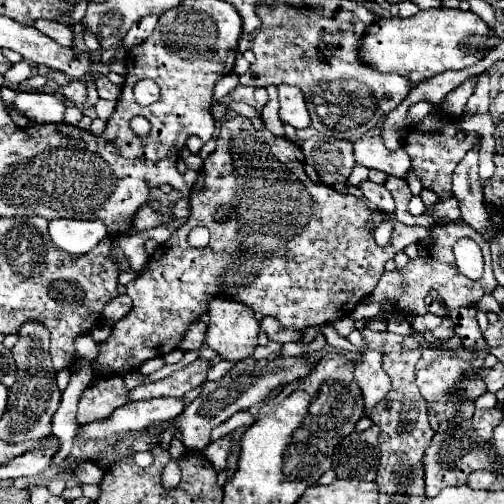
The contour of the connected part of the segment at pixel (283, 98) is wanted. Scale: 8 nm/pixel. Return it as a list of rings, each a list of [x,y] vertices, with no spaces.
[[[280,85],[278,99],[280,99],[280,121],[282,123],[292,125],[296,129],[310,127],[310,115],[306,111],[306,101],[298,87]]]

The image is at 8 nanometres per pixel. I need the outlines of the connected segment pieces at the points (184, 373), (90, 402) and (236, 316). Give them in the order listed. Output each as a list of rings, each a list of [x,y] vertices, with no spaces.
[[[200,357],[192,365],[180,369],[180,371],[174,371],[172,375],[168,375],[160,381],[138,385],[130,393],[130,401],[154,399],[154,397],[182,397],[186,391],[190,391],[206,381],[206,373],[210,367],[212,367],[212,363],[204,357]]]
[[[122,375],[96,379],[80,397],[78,403],[78,425],[88,425],[92,421],[104,421],[114,409],[128,403],[128,387]]]
[[[210,297],[208,301],[208,333],[204,337],[204,343],[216,349],[222,359],[228,361],[242,361],[248,359],[258,345],[258,331],[260,323],[254,317],[254,311],[246,305],[240,305],[240,301],[232,301],[226,297]]]

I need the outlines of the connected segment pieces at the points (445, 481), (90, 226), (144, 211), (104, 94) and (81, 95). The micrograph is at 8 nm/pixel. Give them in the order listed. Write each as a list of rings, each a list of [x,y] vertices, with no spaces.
[[[480,409],[472,419],[462,421],[454,429],[440,431],[432,445],[424,455],[424,471],[426,471],[426,495],[436,497],[444,487],[466,485],[466,479],[476,469],[492,469],[490,459],[496,455],[492,451],[492,429],[500,423],[498,409]]]
[[[54,219],[50,221],[50,237],[62,251],[72,255],[84,255],[92,251],[92,247],[96,247],[100,241],[112,239],[100,219]]]
[[[144,205],[142,209],[138,209],[136,219],[134,219],[134,225],[138,227],[138,231],[142,231],[142,229],[152,229],[152,227],[156,227],[156,225],[168,225],[168,223],[170,223],[170,217],[152,211],[148,205]]]
[[[98,75],[96,77],[96,91],[100,95],[100,99],[110,99],[110,101],[116,101],[120,97],[120,87],[114,85],[106,75]]]
[[[72,81],[70,85],[62,87],[62,93],[66,99],[72,99],[74,103],[86,101],[86,83],[84,81]]]

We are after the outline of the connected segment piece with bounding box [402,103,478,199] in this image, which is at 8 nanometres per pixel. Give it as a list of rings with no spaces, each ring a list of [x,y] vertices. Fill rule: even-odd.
[[[440,103],[440,105],[434,105],[434,111],[430,111],[430,115],[424,117],[420,123],[410,125],[406,137],[402,137],[402,147],[410,155],[414,169],[416,169],[416,175],[422,181],[422,187],[432,189],[440,199],[452,197],[452,173],[454,173],[454,168],[478,141],[476,133],[464,131],[464,135],[466,135],[464,141],[460,141],[456,137],[458,133],[460,133],[460,127],[456,125],[456,121],[448,113],[444,113],[442,103]]]

